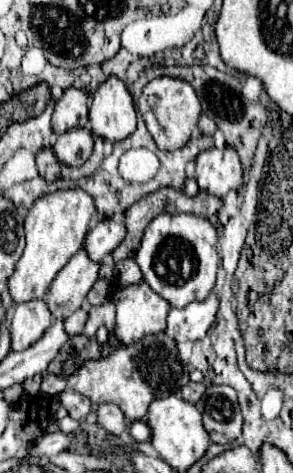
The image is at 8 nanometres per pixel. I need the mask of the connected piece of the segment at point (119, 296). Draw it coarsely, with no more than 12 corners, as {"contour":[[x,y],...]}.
{"contour":[[144,280],[110,284],[122,346],[164,332],[170,304]]}

